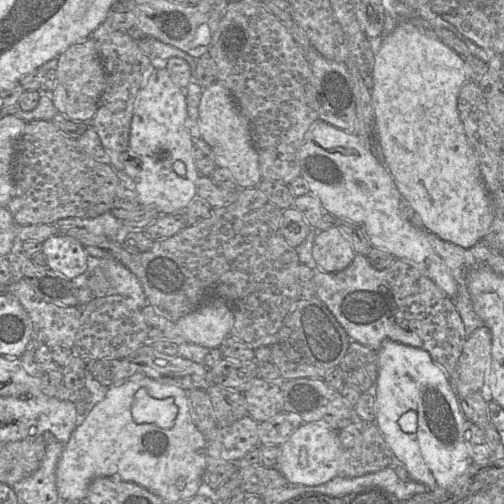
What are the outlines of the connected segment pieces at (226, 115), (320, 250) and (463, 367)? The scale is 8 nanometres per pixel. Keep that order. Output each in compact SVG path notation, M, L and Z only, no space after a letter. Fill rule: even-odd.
M215 81L203 89L198 106L198 123L201 138L210 146L216 166L228 169L239 189L257 187L262 176L248 122L220 82Z
M330 227L315 236L312 256L324 272L337 273L346 269L355 255L350 239L338 227Z
M486 325L477 328L466 338L458 366L453 374L453 387L457 396L481 392L491 365L492 333Z

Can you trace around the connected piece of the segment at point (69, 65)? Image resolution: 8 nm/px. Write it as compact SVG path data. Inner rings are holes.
M89 37L74 43L60 53L57 59L57 83L51 92L51 100L57 112L91 125L105 88L105 73L96 42Z

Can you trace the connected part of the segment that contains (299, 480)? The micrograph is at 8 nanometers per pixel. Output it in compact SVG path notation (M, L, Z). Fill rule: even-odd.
M323 423L301 424L280 448L277 469L292 485L318 486L337 476L343 446L338 431Z

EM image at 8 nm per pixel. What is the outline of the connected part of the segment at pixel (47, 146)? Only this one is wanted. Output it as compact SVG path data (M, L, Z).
M51 120L26 123L15 146L12 163L14 195L7 204L17 225L54 224L69 217L94 218L109 212L119 192L117 171L111 164L94 160L79 145L77 139L65 135Z

